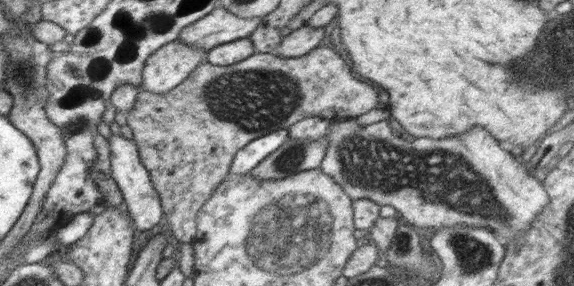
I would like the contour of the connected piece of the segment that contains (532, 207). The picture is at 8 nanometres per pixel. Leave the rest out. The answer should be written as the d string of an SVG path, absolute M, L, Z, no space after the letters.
M350 119L343 120L341 123L331 124L328 128L327 135L329 135L329 144L326 145L325 155L322 157L319 168L327 175L330 175L353 201L357 199L371 199L375 203L378 203L380 207L383 207L383 205L391 205L391 207L394 207L399 215L403 217L405 223L415 227L426 228L430 230L430 232L442 229L443 227L455 227L456 225L488 227L505 246L507 246L510 239L514 239L514 237L518 237L518 235L528 231L530 225L536 220L536 217L542 213L546 205L550 203L550 197L544 189L540 176L529 175L524 164L518 162L517 155L507 153L505 149L501 149L501 147L497 145L497 141L495 141L485 129L475 127L475 129L471 129L469 133L459 135L459 137L407 141L407 139L401 139L401 137L393 135L393 129L391 129L391 125L389 125L389 120L390 119L385 119L385 121L373 123L373 125L361 126L355 119Z

